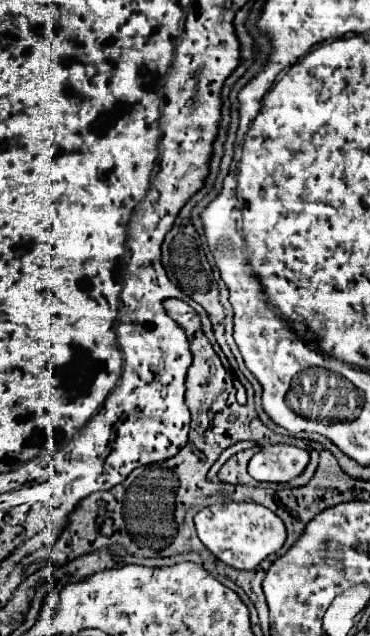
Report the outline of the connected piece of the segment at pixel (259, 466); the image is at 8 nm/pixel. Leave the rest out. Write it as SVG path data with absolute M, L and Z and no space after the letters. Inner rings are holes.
M273 444L261 448L249 462L249 474L259 482L289 482L303 474L309 464L309 450Z

